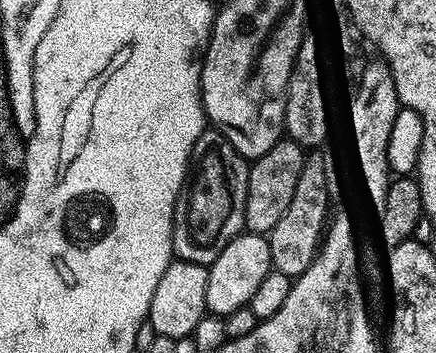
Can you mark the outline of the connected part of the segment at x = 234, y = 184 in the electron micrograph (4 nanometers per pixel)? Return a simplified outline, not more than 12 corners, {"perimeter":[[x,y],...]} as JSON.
{"perimeter":[[220,131],[194,142],[175,259],[211,266],[244,228],[248,169]]}

